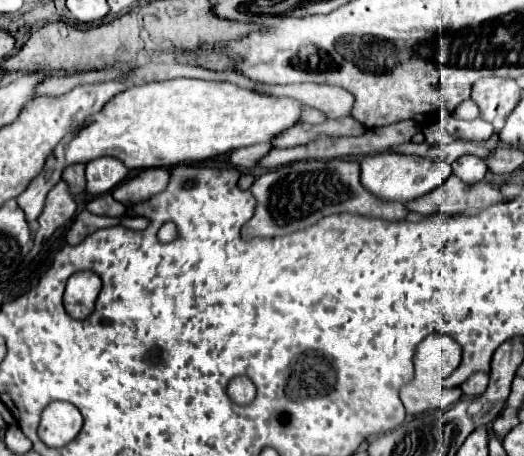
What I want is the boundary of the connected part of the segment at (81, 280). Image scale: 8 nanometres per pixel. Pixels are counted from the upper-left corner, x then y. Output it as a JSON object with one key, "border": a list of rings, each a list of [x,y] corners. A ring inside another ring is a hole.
{"border":[[[81,271],[69,277],[63,305],[73,319],[85,319],[95,309],[95,299],[101,291],[101,279],[91,271]]]}

